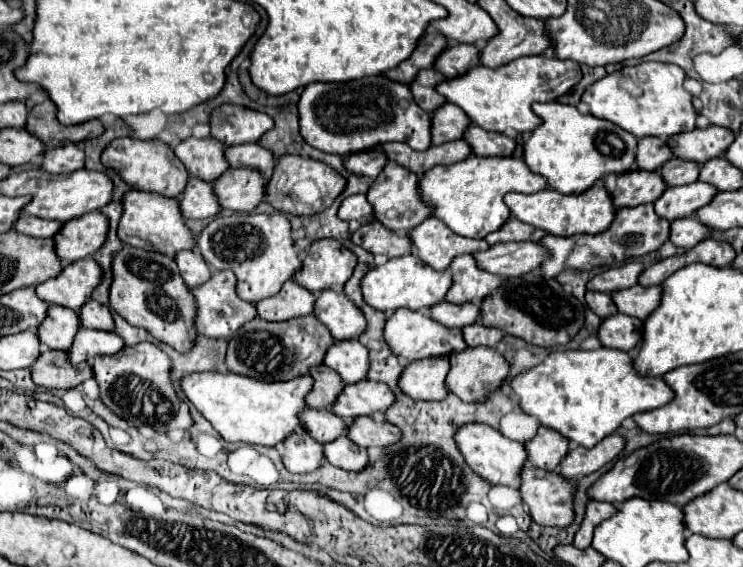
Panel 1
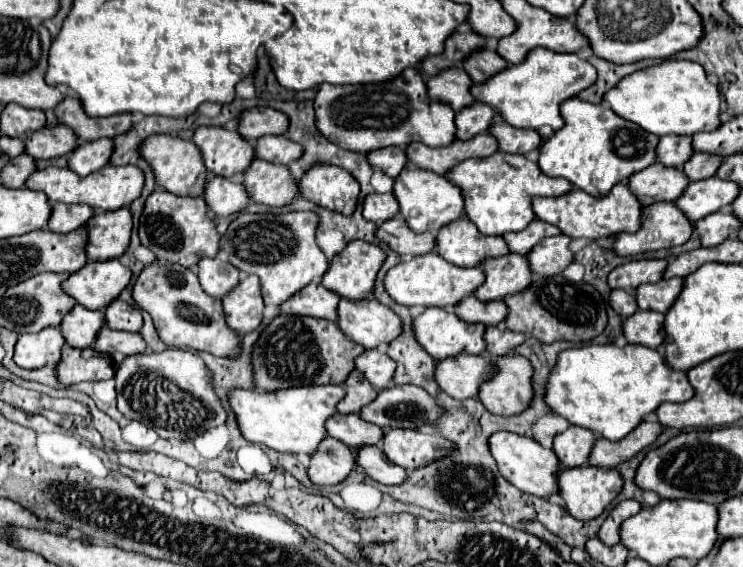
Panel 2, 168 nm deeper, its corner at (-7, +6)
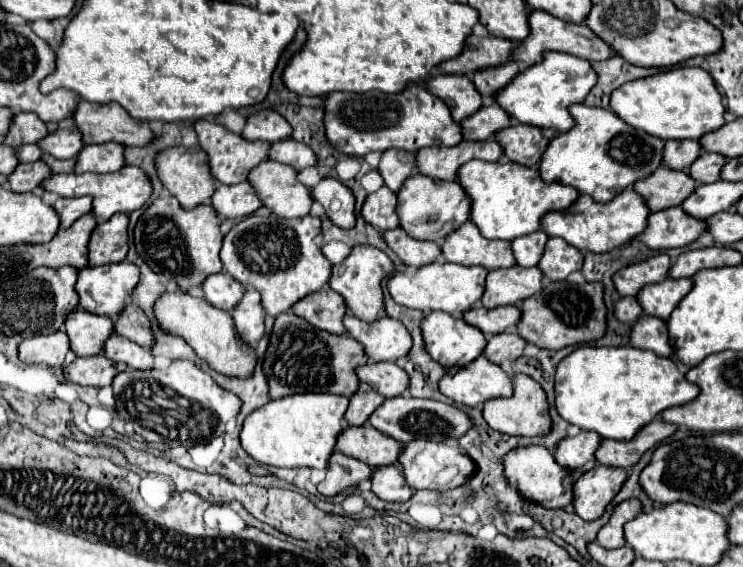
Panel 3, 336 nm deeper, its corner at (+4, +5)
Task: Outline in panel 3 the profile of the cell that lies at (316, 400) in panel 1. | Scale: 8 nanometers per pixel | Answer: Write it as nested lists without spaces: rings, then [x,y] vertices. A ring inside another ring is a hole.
[[[359,383],[359,389],[349,399],[349,407],[345,411],[345,423],[363,425],[381,403],[383,403],[383,397],[379,393],[375,393],[367,383]]]

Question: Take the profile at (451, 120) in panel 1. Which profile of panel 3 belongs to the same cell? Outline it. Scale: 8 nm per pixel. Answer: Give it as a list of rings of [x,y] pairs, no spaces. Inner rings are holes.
[[[491,103],[489,107],[481,107],[475,115],[463,119],[461,133],[463,133],[463,139],[483,141],[483,139],[491,137],[493,133],[497,133],[499,129],[509,127],[509,123],[511,123],[509,115],[505,115],[505,111],[501,111],[501,107]]]

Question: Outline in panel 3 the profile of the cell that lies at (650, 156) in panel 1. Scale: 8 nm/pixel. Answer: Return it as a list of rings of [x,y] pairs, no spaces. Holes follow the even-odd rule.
[[[669,139],[665,143],[665,155],[663,155],[663,163],[669,169],[679,169],[679,171],[687,171],[689,165],[699,157],[701,153],[701,145],[699,141],[677,141],[677,139]]]

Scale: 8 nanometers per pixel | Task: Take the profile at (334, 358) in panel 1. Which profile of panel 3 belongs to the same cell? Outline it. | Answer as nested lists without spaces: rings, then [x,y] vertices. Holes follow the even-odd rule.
[[[381,361],[381,363],[365,363],[357,367],[359,381],[369,383],[375,391],[381,391],[385,397],[397,397],[407,391],[407,373],[397,367],[393,361]]]

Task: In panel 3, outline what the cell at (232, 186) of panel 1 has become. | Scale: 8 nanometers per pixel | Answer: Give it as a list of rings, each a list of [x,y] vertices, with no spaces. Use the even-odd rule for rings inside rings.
[[[261,161],[249,171],[249,183],[273,215],[283,219],[309,215],[313,199],[309,187],[295,179],[293,167],[275,161]]]

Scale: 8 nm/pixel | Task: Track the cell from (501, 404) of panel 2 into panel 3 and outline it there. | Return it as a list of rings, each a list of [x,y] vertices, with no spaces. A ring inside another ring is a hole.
[[[513,375],[513,395],[509,399],[489,399],[483,403],[483,417],[489,423],[491,429],[501,431],[501,433],[509,433],[509,435],[543,435],[549,431],[549,405],[547,405],[547,395],[541,389],[541,385],[537,381],[533,381],[529,375]]]

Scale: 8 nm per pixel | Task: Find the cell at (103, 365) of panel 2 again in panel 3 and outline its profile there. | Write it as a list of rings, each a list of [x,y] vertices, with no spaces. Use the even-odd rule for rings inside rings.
[[[105,355],[77,357],[73,363],[65,365],[63,369],[63,375],[67,381],[77,385],[91,385],[91,387],[111,385],[117,373],[119,373],[117,365],[109,361]]]

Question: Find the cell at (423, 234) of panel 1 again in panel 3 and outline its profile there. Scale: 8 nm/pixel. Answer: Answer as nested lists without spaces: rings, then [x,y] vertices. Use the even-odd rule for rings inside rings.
[[[465,221],[457,231],[447,235],[441,253],[445,261],[469,267],[479,265],[485,269],[501,269],[515,265],[511,245],[485,239],[473,221]]]

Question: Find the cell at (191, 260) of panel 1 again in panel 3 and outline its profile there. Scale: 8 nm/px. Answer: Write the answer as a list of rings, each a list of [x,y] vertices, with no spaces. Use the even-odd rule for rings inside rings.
[[[227,271],[209,275],[205,283],[201,283],[201,291],[205,299],[213,303],[213,307],[223,311],[233,311],[233,307],[243,297],[243,287]]]

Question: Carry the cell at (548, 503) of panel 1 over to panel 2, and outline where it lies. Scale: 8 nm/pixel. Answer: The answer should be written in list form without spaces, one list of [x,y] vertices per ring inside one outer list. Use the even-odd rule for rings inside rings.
[[[580,466],[580,468],[564,468],[558,476],[560,496],[566,502],[566,510],[578,520],[592,520],[598,518],[606,506],[620,494],[622,490],[622,476],[616,468],[600,468],[600,466]]]

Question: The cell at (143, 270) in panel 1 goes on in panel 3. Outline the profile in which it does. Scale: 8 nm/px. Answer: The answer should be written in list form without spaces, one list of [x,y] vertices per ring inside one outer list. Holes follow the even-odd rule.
[[[181,287],[173,291],[165,291],[153,305],[155,319],[165,333],[177,335],[189,343],[189,347],[197,353],[199,359],[209,363],[211,369],[231,375],[231,377],[249,377],[255,367],[255,353],[237,337],[233,319],[227,311],[221,311],[207,303],[201,297],[193,297]]]

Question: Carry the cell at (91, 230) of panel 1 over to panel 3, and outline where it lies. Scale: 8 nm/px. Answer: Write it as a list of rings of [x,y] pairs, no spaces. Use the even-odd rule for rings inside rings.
[[[125,213],[113,215],[109,221],[99,223],[89,239],[89,265],[109,265],[125,259],[127,247],[127,223]]]

